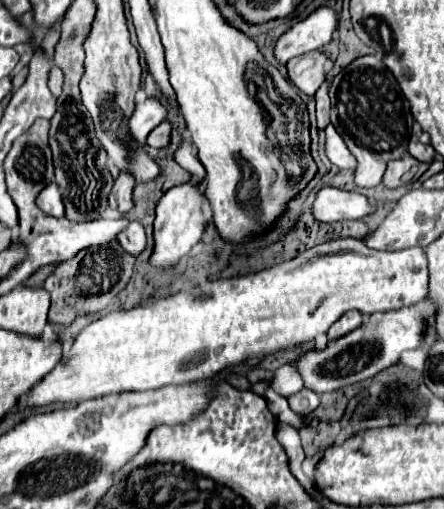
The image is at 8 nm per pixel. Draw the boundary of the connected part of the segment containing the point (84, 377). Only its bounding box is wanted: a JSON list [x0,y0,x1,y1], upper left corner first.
[16,237,428,411]

